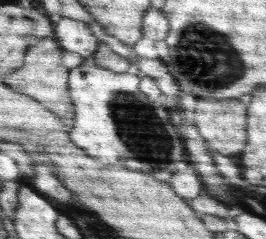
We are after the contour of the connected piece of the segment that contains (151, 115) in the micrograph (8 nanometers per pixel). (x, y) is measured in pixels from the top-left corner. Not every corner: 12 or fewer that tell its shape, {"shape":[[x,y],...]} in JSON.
{"shape":[[69,70],[69,137],[169,181],[187,153],[136,74]]}

